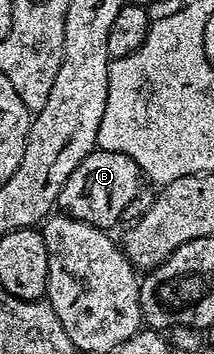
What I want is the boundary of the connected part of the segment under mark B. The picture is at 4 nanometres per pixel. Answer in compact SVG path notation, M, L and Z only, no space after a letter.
M94 150L71 172L71 178L63 182L56 207L75 220L82 220L96 228L113 230L117 219L124 217L128 204L142 191L141 180L141 169L131 158L127 158L127 154Z

